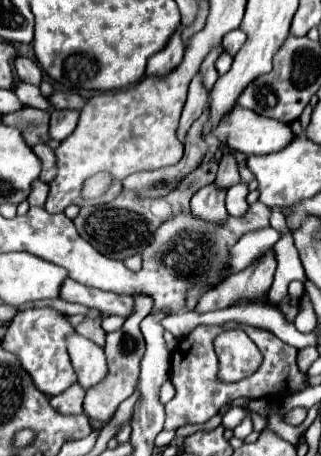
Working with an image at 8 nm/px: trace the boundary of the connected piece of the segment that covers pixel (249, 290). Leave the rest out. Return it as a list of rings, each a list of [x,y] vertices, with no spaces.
[[[268,252],[262,258],[254,260],[246,270],[228,276],[226,282],[220,282],[216,288],[206,292],[200,298],[196,312],[222,310],[236,304],[238,300],[246,302],[262,300],[272,286],[274,270],[276,270],[276,256],[274,252]]]

